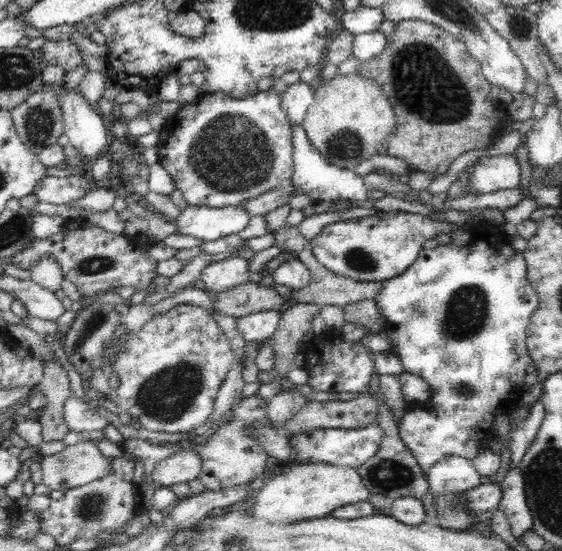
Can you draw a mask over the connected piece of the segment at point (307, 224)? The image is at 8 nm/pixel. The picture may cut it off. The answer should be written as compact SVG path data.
M353 207L349 209L341 209L334 212L321 212L320 214L311 215L305 217L299 225L297 225L298 230L305 236L305 238L310 242L310 240L319 234L324 226L339 220L356 219L360 217L366 217L375 215L378 210L375 207Z

